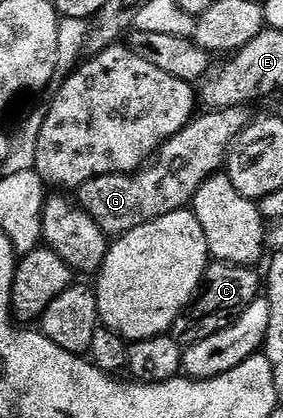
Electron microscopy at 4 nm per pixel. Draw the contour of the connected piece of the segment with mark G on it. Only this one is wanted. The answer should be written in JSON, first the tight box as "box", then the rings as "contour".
{"box":[75,107,251,237],"contour":[[[223,107],[198,114],[175,137],[157,150],[151,165],[127,175],[97,175],[75,191],[75,203],[110,237],[126,235],[144,223],[167,217],[167,213],[186,210],[199,185],[226,166],[229,149],[242,129],[251,122],[250,108]]]}

